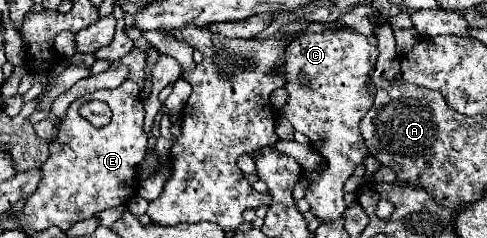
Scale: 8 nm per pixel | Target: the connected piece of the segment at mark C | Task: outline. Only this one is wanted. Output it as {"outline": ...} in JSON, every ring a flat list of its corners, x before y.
{"outline":[[355,28,301,34,285,48,285,62,279,72,285,76,285,90,289,92,289,98,283,106,283,116,297,132,303,132,311,140,311,146,327,162,327,170,321,172,321,178,311,184,305,194,311,212,323,222,343,216,343,182,367,156,367,148,359,134,359,120,375,100,367,82,377,56,377,36,365,36]]}

